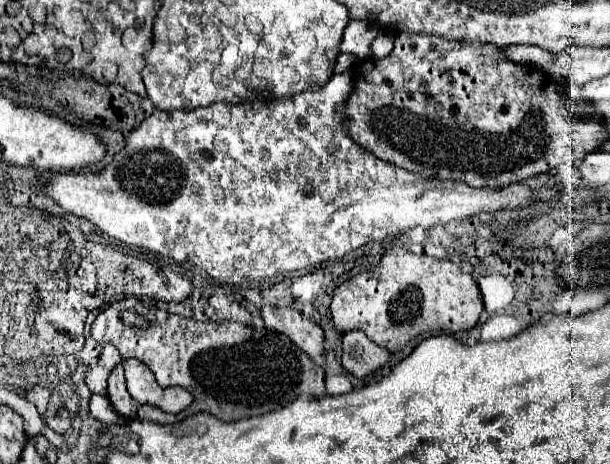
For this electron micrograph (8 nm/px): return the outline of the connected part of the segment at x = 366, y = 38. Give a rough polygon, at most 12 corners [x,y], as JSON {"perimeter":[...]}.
{"perimeter":[[350,22],[340,50],[370,56],[378,30],[368,22]]}

